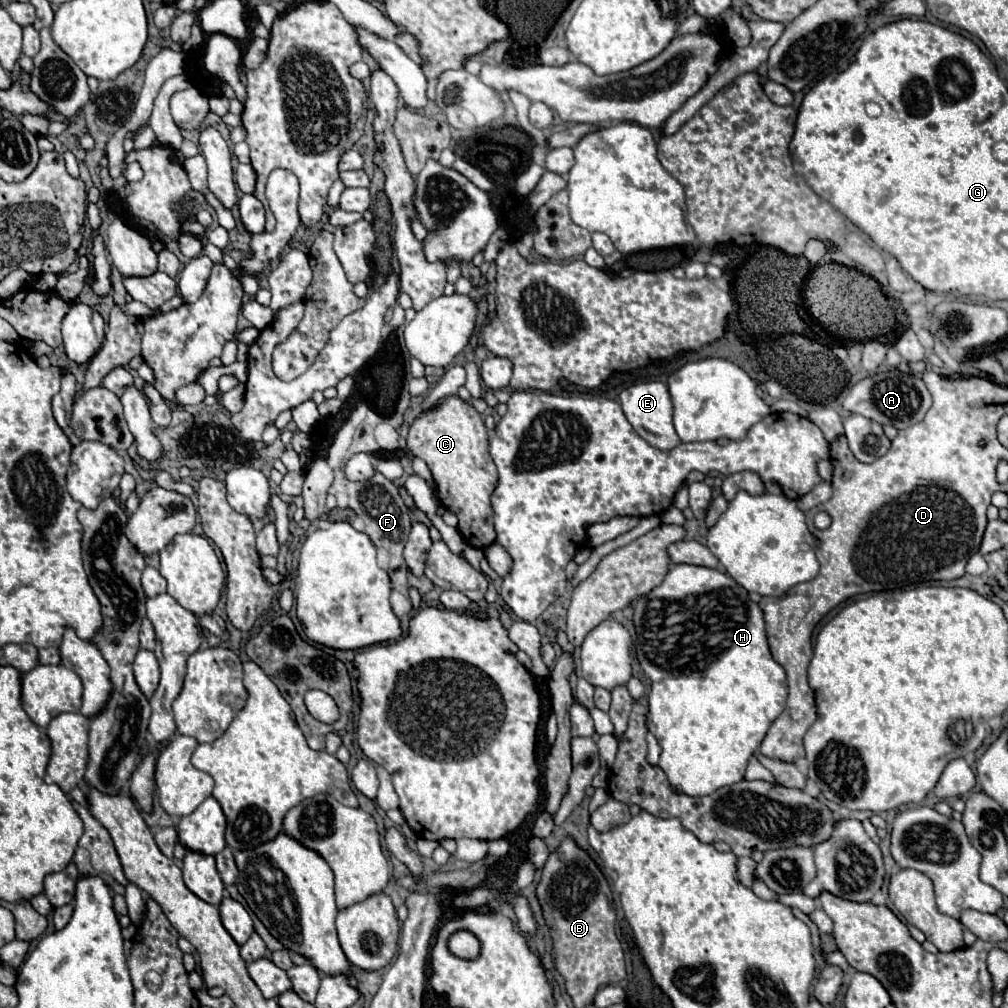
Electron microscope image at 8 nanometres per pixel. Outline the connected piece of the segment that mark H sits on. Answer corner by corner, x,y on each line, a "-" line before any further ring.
673,565
659,587
655,587
647,597
641,597
641,599
635,601
633,623
635,623
635,629
637,629
637,659
639,659
645,675
651,679
647,729
657,737
657,741
659,741
659,745
663,749
658,765
665,771
671,787
675,791
685,793
685,795
701,797
701,795
713,793
715,789
719,789
723,785
739,783
743,779
743,775
745,775
745,767
747,767
749,757
761,745
769,725
779,717
779,713
785,707
785,699
787,699
785,669
771,655
771,649
769,649
769,643
767,643
767,635
765,635
763,611
759,609
757,603
753,603
749,599
747,591
733,577
729,577
727,573
721,573
717,569
699,567
699,565

